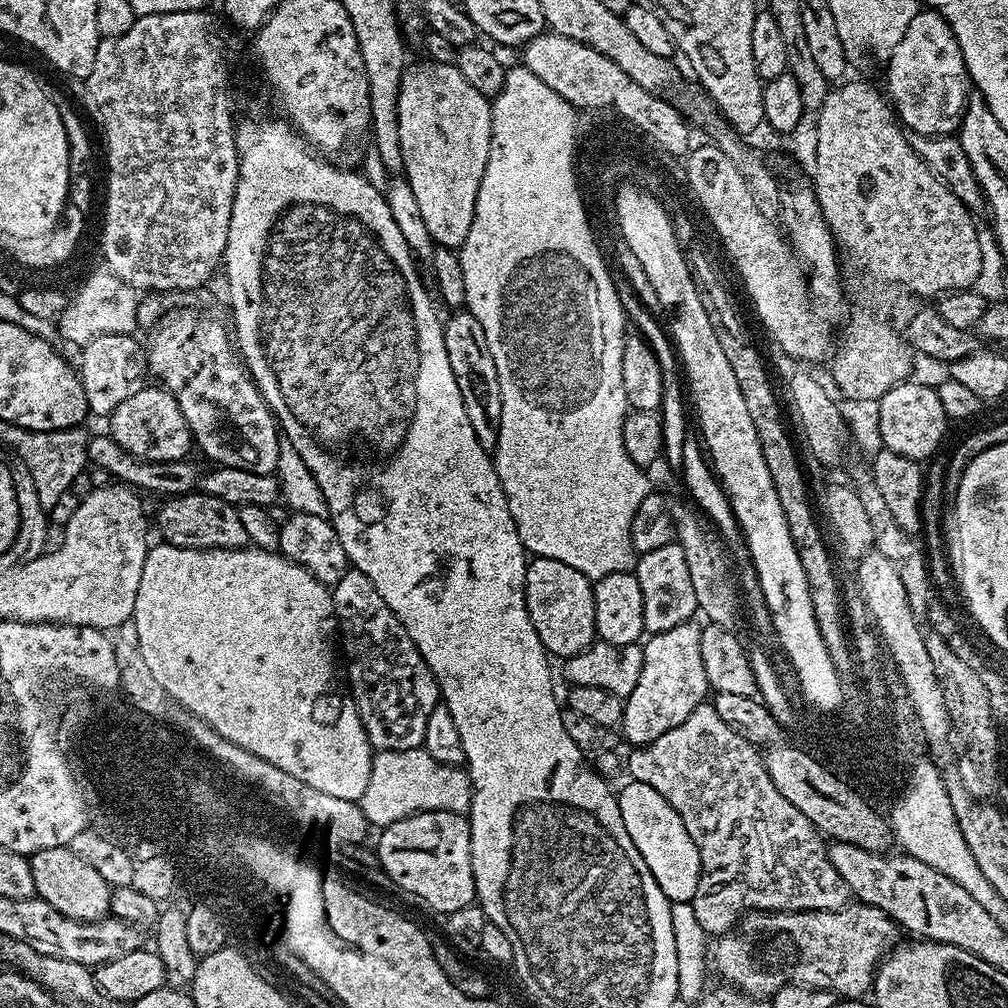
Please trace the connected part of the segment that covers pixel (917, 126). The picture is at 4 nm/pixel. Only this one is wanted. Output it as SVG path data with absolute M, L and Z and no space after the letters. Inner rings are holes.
M921 9L910 20L902 40L891 52L886 67L886 92L897 119L901 125L911 133L920 136L947 136L953 135L960 127L964 111L967 108L968 98L972 90L972 83L968 78L965 59L962 58L961 46L957 36L950 29L949 23L942 18L940 12L932 9Z

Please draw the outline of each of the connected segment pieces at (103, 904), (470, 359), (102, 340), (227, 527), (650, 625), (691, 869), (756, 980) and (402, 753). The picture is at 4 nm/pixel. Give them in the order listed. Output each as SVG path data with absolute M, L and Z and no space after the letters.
M71 847L38 850L30 859L36 896L46 901L54 910L75 920L103 920L109 915L112 888L102 878L102 874L98 874L98 870L90 866L90 862L78 858Z
M467 310L457 311L452 316L444 324L446 356L450 361L450 370L454 373L455 382L461 391L470 426L478 436L481 446L490 452L497 444L501 422L501 383L498 382L497 367L486 343L482 324Z
M104 333L94 337L92 341L84 345L80 353L80 364L78 363L78 375L80 385L86 394L88 411L94 417L107 418L112 411L138 394L146 386L144 379L149 379L148 358L143 343L136 341L135 335L124 335L122 333Z
M199 490L184 493L182 496L170 496L163 501L160 513L154 518L154 524L160 527L159 539L166 544L179 548L242 548L248 544L248 535L242 526L239 507L230 502L222 502L222 498L214 498Z
M679 542L658 546L658 550L643 553L635 561L634 571L638 586L642 586L645 633L674 630L674 626L689 623L695 617L692 615L697 615L694 585L690 582L690 570L686 570L686 554Z
M637 780L619 789L618 799L626 834L630 834L630 842L638 846L638 854L642 854L646 866L650 866L650 874L654 874L654 882L658 882L662 894L666 894L672 904L692 901L694 890L698 890L700 859L698 846L694 846L694 838L690 838L682 818L678 818L678 810L674 810L654 786L646 786Z
M849 902L833 912L750 912L741 916L740 923L732 931L724 932L711 941L710 964L715 975L717 972L724 979L721 981L727 982L733 988L740 989L748 996L770 998L775 992L782 990L782 986L797 984L798 986L810 986L818 990L830 990L838 998L864 998L864 996L867 997L871 993L872 982L876 978L876 970L880 967L880 961L897 945L896 932L898 933L898 925L895 920L889 918L882 910L859 902Z
M423 746L376 752L370 766L370 778L366 782L366 794L362 794L358 803L369 825L376 827L377 824L380 830L419 812L446 810L464 814L472 804L472 780L463 767L434 762Z

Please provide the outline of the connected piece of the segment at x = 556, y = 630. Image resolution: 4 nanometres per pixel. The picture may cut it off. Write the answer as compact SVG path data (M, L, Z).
M537 556L529 559L527 565L524 597L530 622L534 622L534 630L538 630L545 652L559 658L578 654L593 643L596 636L593 581L574 570L574 566L566 566L566 562L554 558Z

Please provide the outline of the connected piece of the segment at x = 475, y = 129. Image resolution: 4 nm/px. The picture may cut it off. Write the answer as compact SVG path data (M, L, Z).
M427 58L421 60L421 64L412 62L405 67L402 86L398 90L398 138L402 141L404 163L402 176L414 192L422 219L435 243L441 248L456 250L463 244L466 234L470 234L470 222L474 222L478 190L490 158L492 106L489 97L478 94L478 90L462 78L455 64L439 64L437 60Z

